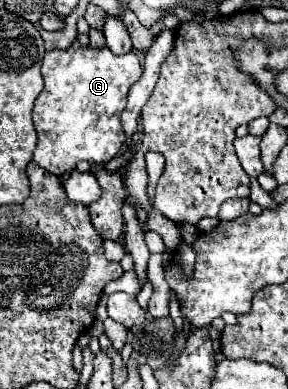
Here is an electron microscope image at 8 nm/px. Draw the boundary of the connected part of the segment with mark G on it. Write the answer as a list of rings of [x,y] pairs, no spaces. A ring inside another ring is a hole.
[[[75,41],[65,51],[45,53],[41,65],[45,87],[35,99],[35,107],[33,107],[33,125],[37,129],[37,139],[39,139],[33,153],[33,161],[57,177],[71,171],[79,161],[89,161],[89,163],[111,161],[119,153],[121,145],[125,145],[127,141],[123,135],[119,115],[127,105],[127,91],[141,77],[141,71],[143,71],[141,61],[133,51],[129,55],[113,55],[107,47],[103,49],[81,47]]]

